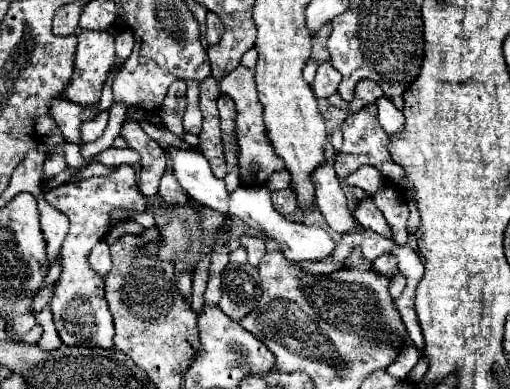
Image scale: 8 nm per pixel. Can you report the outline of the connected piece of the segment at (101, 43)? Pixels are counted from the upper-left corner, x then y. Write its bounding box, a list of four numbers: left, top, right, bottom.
[64,29,114,105]

